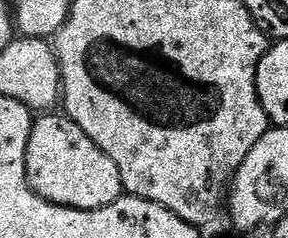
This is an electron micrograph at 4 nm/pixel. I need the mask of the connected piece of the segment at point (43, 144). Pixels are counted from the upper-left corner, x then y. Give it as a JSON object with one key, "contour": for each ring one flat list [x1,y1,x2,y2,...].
{"contour":[[43,115,34,122,27,148,27,181,39,197,70,209,104,209,124,196,117,163,66,115]]}

